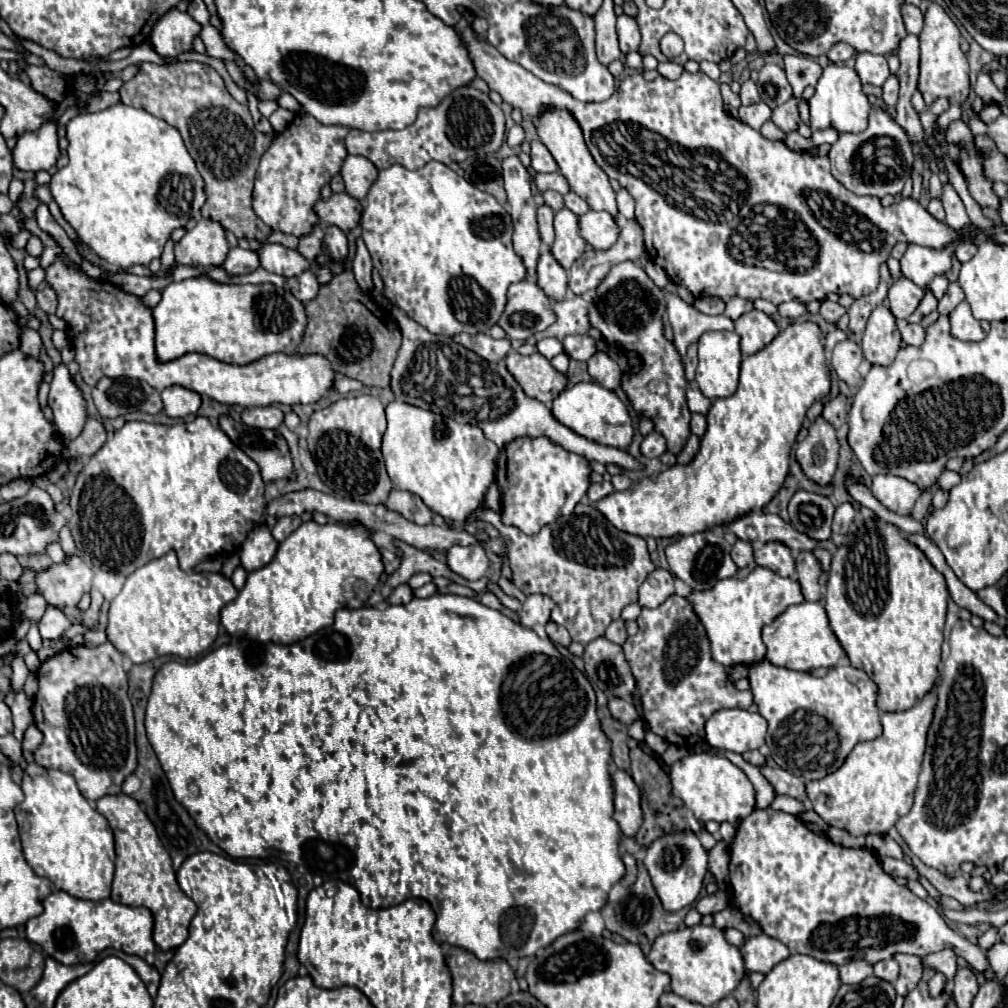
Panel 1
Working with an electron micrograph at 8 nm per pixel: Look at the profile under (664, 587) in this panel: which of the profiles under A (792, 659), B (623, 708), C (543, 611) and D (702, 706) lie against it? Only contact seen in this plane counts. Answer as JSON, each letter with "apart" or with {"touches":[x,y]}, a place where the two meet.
{"A":"apart","B":"apart","C":"apart","D":{"touches":[658,605]}}

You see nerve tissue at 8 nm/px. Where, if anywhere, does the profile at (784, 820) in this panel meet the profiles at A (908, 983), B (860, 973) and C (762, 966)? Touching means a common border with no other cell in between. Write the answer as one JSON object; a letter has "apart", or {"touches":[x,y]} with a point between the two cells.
{"A":{"touches":[908,954]},"B":{"touches":[857,960]},"C":{"touches":[779,941]}}

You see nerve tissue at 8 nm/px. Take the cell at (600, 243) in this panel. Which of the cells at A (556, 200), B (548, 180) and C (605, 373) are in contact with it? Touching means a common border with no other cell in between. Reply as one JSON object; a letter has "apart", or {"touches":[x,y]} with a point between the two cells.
{"A":"apart","B":"apart","C":"apart"}

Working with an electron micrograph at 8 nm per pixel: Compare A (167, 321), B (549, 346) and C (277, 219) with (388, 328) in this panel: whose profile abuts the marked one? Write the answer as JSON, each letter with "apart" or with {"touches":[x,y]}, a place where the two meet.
{"A":{"touches":[305,327]},"B":"apart","C":"apart"}

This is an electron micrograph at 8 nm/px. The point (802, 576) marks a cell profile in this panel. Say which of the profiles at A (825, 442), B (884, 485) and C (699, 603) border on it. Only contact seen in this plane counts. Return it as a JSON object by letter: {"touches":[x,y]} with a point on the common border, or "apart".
{"A":"apart","B":"apart","C":{"touches":[800,588]}}

